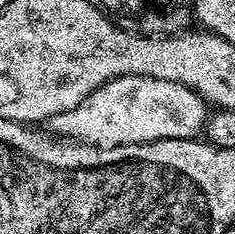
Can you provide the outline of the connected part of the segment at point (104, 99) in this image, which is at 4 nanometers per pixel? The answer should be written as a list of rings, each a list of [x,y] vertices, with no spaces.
[[[123,75],[102,83],[74,109],[48,118],[47,125],[56,136],[84,141],[86,145],[142,145],[163,139],[196,138],[204,130],[206,116],[205,98],[183,83],[147,75]]]

